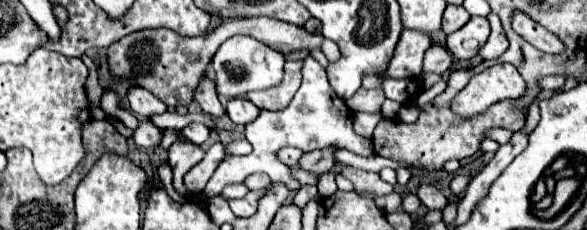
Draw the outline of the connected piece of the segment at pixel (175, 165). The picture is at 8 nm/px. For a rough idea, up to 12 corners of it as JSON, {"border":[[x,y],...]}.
{"border":[[189,141],[169,147],[173,189],[189,197],[183,175],[203,159],[205,151]]}

